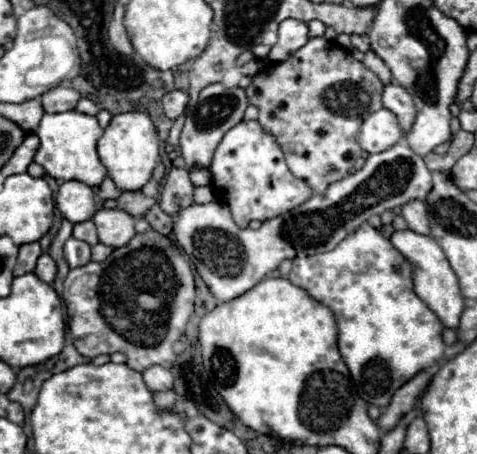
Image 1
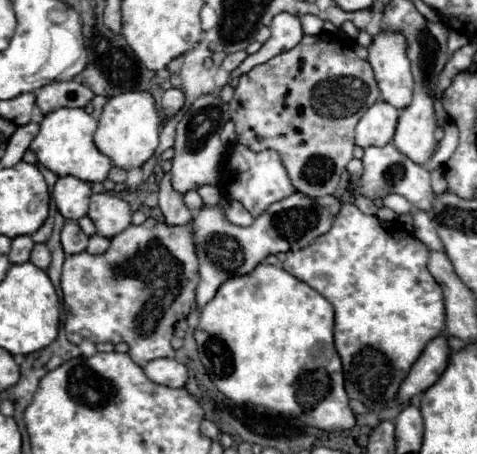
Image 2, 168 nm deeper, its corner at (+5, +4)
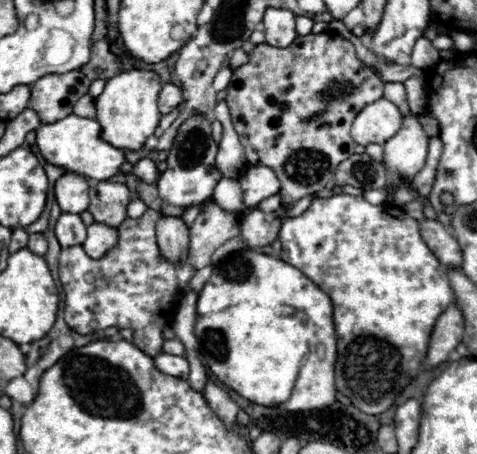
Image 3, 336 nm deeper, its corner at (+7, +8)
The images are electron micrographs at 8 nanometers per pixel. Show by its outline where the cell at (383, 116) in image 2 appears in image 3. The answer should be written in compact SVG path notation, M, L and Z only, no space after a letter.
M380 98L362 108L352 124L352 138L354 142L368 146L368 144L384 144L392 138L402 124L402 114L396 104L386 98Z

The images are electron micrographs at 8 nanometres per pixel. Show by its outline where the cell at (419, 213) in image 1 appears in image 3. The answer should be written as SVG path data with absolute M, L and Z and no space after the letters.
M422 220L420 222L420 234L428 248L436 254L436 258L448 266L458 268L460 266L460 246L456 244L456 238L438 222L438 220Z

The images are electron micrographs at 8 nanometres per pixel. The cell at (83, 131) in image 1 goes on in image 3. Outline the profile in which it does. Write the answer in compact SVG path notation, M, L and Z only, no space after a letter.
M70 114L54 124L42 124L36 130L36 146L48 164L76 172L90 180L108 180L118 174L124 164L124 152L100 140L100 124L92 118L80 118Z

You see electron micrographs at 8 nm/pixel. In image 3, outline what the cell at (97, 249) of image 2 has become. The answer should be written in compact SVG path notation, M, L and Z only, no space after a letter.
M90 224L88 238L82 244L90 258L102 258L116 244L116 228L104 228L104 224Z

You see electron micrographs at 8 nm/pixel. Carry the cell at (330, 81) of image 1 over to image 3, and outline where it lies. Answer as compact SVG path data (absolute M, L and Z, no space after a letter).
M326 30L320 34L310 32L306 36L298 36L288 48L258 44L252 50L250 60L232 70L226 102L248 164L270 166L282 184L282 202L294 204L300 198L326 188L336 166L354 154L354 140L350 138L352 120L366 104L382 98L382 88L384 82L372 68L356 58L354 46L340 34Z

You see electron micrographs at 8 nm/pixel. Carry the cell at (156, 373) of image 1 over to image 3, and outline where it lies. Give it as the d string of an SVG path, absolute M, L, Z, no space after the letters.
M158 354L154 358L154 364L160 372L178 376L178 378L188 378L188 360L184 356L172 356L172 354Z

